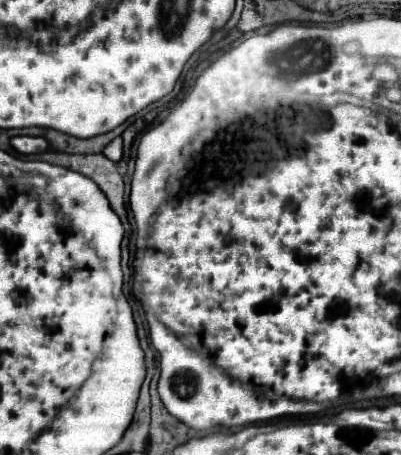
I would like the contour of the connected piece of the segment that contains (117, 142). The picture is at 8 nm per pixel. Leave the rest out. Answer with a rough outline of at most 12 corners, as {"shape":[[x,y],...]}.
{"shape":[[116,137],[102,151],[108,159],[122,159],[122,137]]}

